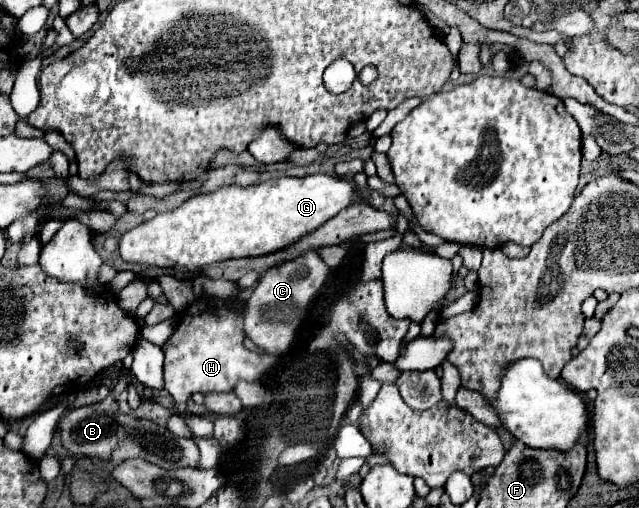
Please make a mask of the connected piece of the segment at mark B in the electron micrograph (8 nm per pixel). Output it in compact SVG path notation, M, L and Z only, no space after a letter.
M109 396L103 402L67 410L59 420L59 434L65 450L73 456L93 456L113 460L115 464L127 458L143 458L161 468L185 468L199 462L199 448L193 438L179 438L151 420L125 414L119 410L115 398L109 400Z

